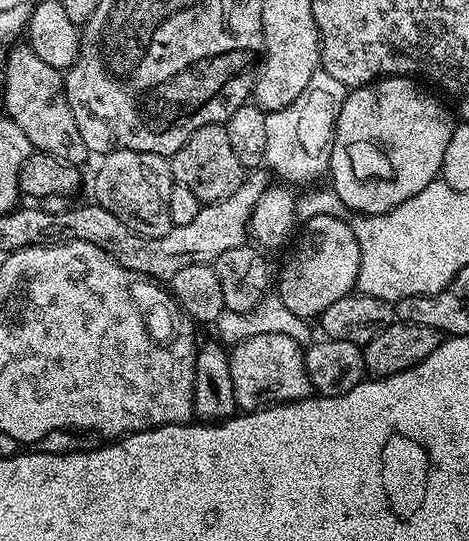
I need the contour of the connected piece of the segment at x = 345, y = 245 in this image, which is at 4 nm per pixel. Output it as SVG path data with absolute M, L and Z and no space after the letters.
M315 215L302 223L303 230L290 250L279 274L279 284L275 286L283 306L296 317L304 320L320 317L331 303L350 295L356 287L361 247L352 225L342 218L340 215Z

